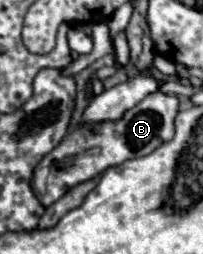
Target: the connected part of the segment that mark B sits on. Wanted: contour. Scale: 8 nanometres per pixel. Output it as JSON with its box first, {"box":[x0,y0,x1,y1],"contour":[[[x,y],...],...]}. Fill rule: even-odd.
{"box":[34,92,178,206],"contour":[[[156,92],[146,96],[134,108],[126,110],[118,120],[104,120],[98,124],[84,122],[80,126],[70,128],[70,132],[60,140],[60,144],[52,152],[48,152],[34,168],[34,194],[44,206],[50,206],[60,200],[70,188],[100,176],[106,168],[154,152],[158,146],[162,146],[174,136],[174,118],[178,114],[178,108],[178,96]],[[94,150],[98,152],[94,154]]]}

